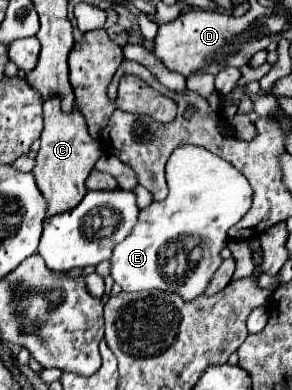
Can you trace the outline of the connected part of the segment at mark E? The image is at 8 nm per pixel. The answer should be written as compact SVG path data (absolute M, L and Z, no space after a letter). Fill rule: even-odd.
M199 146L177 148L167 162L167 184L169 196L161 202L153 202L149 208L139 212L139 222L131 234L115 246L111 256L111 276L125 292L139 290L167 290L175 292L185 302L199 298L209 286L215 270L221 266L221 250L227 246L227 230L241 220L251 206L251 186L247 178L237 172L227 160L211 154ZM197 234L203 246L203 258L195 272L183 282L167 282L161 274L159 252L179 236Z

